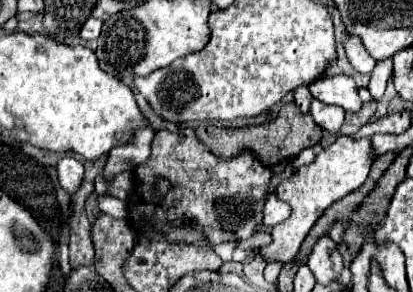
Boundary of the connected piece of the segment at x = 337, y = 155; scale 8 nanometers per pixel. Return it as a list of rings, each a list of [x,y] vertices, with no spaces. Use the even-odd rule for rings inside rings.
[[[338,135],[338,139],[330,147],[322,149],[314,157],[312,163],[300,167],[296,175],[292,175],[290,179],[286,179],[278,185],[276,195],[278,195],[278,199],[282,199],[284,203],[288,203],[292,207],[292,215],[272,229],[272,243],[268,247],[264,247],[260,251],[260,255],[266,257],[268,261],[270,259],[276,259],[280,263],[292,261],[296,257],[304,237],[308,235],[312,225],[318,221],[318,217],[322,217],[322,213],[334,201],[342,199],[350,191],[358,189],[366,181],[372,163],[374,163],[374,153],[372,153],[372,141],[368,137],[356,139],[352,135]]]

